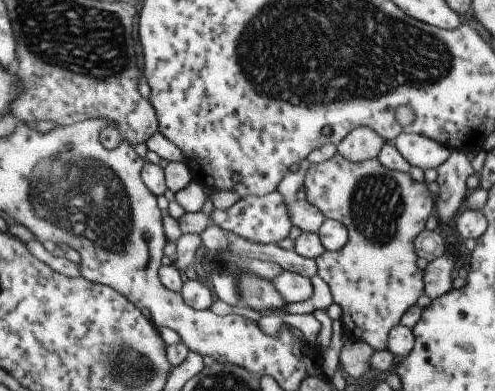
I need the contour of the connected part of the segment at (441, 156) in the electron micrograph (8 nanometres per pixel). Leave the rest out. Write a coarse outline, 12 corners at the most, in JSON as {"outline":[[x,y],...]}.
{"outline":[[420,134],[391,143],[408,165],[436,169],[451,152]]}

